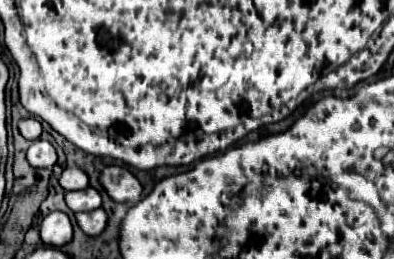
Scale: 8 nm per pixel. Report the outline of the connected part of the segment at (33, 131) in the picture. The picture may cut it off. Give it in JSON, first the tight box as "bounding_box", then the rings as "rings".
{"bounding_box":[18,117,42,141],"rings":[[[34,117],[22,119],[22,121],[18,123],[18,129],[20,129],[22,137],[24,137],[24,139],[30,139],[30,141],[34,141],[34,139],[38,139],[38,137],[42,135],[42,125],[40,125],[40,121],[36,121]]]}

